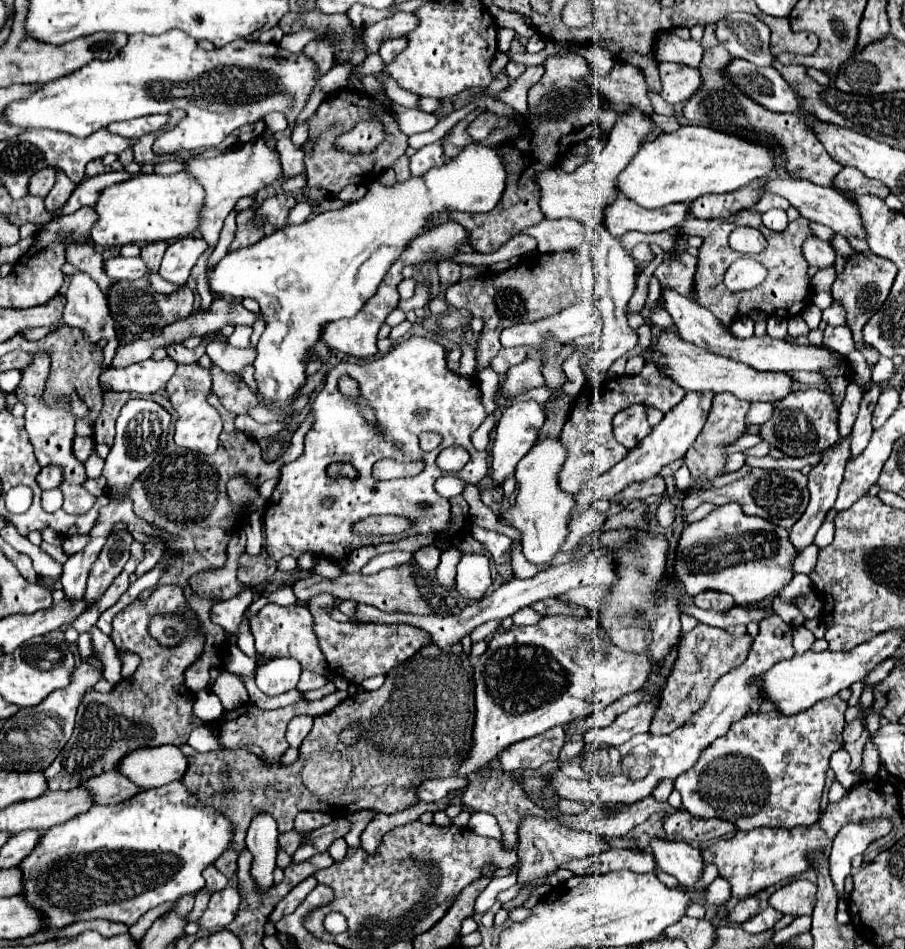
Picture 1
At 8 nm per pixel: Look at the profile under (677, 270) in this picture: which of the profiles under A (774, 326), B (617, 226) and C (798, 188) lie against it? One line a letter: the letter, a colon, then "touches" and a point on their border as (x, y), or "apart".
A: apart
B: apart
C: apart

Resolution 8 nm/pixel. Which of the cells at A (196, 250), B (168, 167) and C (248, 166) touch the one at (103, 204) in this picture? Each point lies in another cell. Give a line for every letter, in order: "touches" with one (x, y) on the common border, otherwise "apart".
A: touches (182, 237)
B: touches (169, 174)
C: touches (203, 196)

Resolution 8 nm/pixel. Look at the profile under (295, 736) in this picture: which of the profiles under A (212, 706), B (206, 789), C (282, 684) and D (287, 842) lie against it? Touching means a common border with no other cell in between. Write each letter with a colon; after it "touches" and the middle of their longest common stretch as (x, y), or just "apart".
A: apart
B: touches (308, 733)
C: apart
D: apart

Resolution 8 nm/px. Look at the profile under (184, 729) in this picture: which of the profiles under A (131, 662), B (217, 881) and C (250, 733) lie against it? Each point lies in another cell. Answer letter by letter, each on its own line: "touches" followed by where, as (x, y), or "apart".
A: touches (138, 663)
B: apart
C: apart

